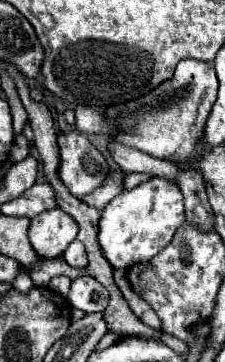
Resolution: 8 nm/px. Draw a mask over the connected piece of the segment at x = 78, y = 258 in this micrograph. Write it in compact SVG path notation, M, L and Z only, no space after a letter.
M74 239L68 249L64 251L64 261L70 265L70 267L76 267L76 269L84 269L88 267L88 259L86 259L86 251L82 247L82 243L78 239Z

